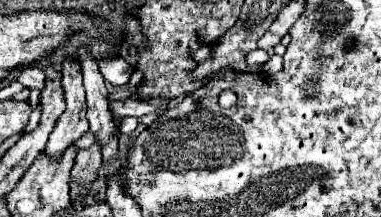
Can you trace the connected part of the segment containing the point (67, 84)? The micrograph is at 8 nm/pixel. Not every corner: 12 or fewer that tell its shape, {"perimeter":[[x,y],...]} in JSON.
{"perimeter":[[76,58],[62,62],[66,112],[44,148],[60,160],[88,132],[86,90]]}

